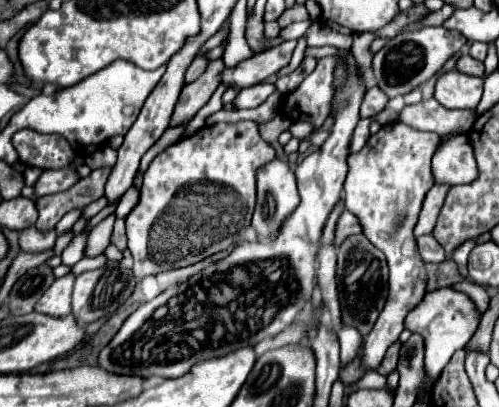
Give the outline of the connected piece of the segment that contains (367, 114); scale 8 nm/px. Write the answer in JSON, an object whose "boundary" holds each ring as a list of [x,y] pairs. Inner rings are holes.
{"boundary":[[[378,86],[368,88],[366,98],[362,102],[362,108],[360,108],[360,116],[362,118],[372,118],[378,112],[382,112],[386,108],[386,104],[388,104],[388,98],[386,98],[386,94],[382,94],[382,90],[378,90]]]}

